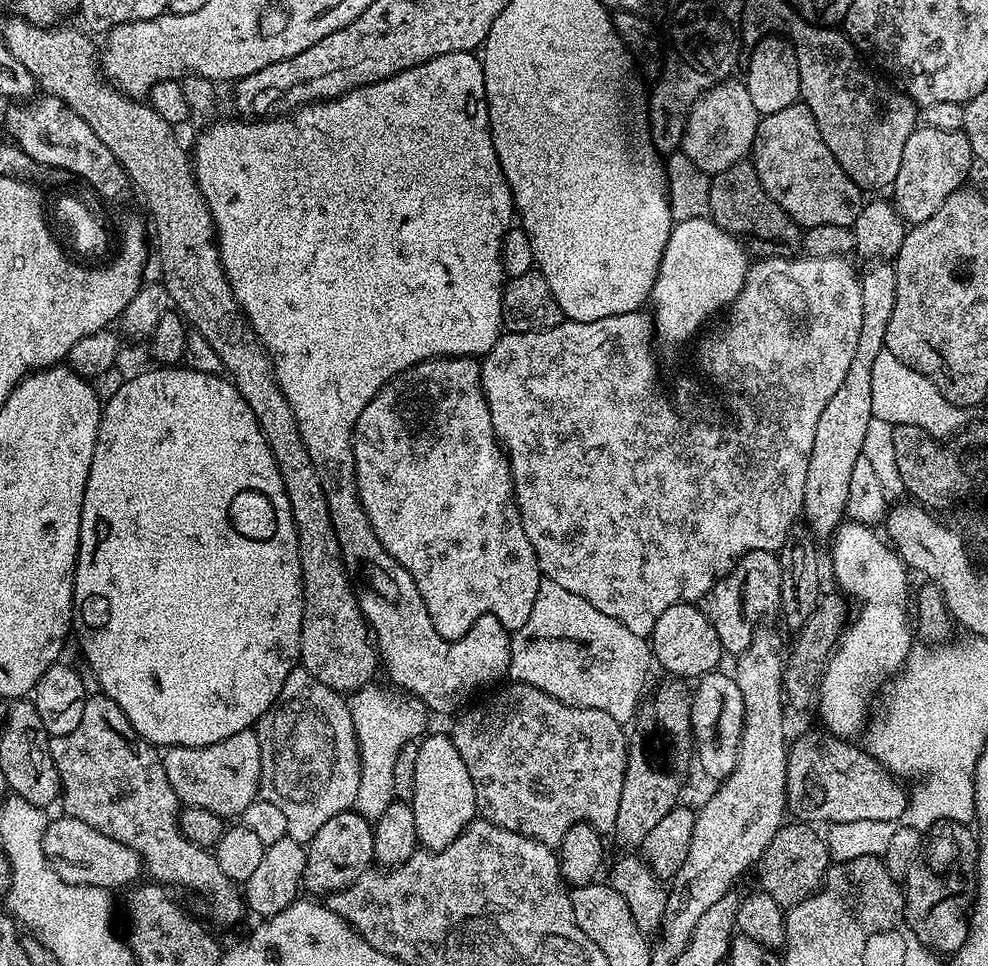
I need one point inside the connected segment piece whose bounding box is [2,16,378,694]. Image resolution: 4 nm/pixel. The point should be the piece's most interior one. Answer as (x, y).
(336, 647)

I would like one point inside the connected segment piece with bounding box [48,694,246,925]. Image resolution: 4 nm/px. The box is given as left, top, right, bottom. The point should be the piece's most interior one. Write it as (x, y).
(110, 778)

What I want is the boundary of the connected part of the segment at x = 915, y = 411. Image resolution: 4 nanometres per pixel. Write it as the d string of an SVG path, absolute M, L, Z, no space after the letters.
M886 350L880 352L874 362L872 403L879 411L881 408L886 415L903 418L907 423L935 433L937 437L955 434L969 423L969 413L965 409L952 404L941 394L936 384L930 382L925 375L918 374L918 370L910 370L906 362L898 362L898 358L894 358L894 354Z

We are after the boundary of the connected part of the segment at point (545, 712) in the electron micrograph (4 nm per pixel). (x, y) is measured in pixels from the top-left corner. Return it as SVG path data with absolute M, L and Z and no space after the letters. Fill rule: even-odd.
M512 682L509 685L509 688L504 688L501 692L494 693L489 700L482 701L477 708L469 707L463 713L465 716L450 729L454 746L458 746L458 754L462 754L462 762L466 762L466 770L470 770L470 782L474 782L477 813L483 819L489 820L494 826L502 826L506 830L514 830L526 838L534 838L538 842L549 846L560 845L566 830L575 824L588 824L601 834L611 833L616 826L618 801L622 799L622 782L628 765L630 740L629 737L624 737L625 729L618 722L614 722L614 718L610 718L610 714L606 714L602 710L575 708L569 704L563 704L561 700L555 700L550 694L546 694L529 684Z

